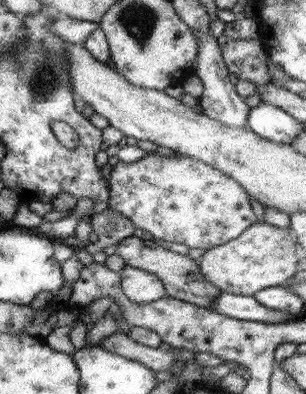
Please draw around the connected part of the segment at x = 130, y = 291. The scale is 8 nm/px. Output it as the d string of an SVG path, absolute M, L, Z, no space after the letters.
M126 264L119 271L121 288L129 300L150 303L166 297L166 285L156 274Z

